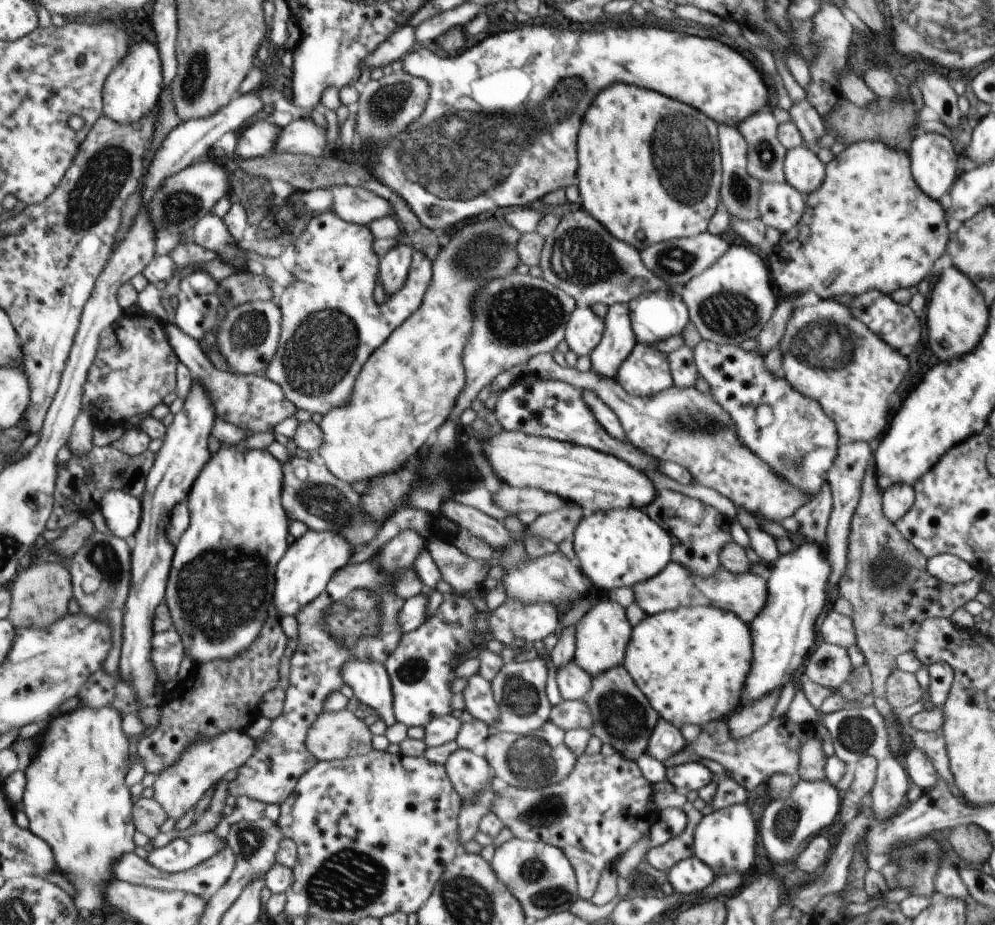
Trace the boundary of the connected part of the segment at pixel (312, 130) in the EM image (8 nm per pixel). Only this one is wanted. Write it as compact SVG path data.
M308 116L294 119L286 127L282 127L274 146L276 154L292 153L313 157L325 154L328 150L326 130L317 126Z

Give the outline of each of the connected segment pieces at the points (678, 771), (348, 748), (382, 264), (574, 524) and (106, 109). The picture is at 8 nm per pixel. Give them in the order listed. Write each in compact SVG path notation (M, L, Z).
M689 762L667 768L665 778L668 779L678 790L689 790L693 797L698 794L701 788L712 782L715 777L710 769L702 763Z
M348 709L323 711L310 726L306 735L306 748L318 761L342 760L348 757L368 754L372 748L372 734L369 726Z
M401 237L399 243L381 257L379 262L379 281L386 295L396 294L406 282L411 267L413 248Z
M570 503L569 506L562 506L560 510L539 515L532 524L525 526L524 533L534 534L542 540L552 540L558 545L572 538L582 518L582 508L576 503Z
M147 40L130 44L128 54L120 64L108 74L103 91L103 114L118 124L138 122L144 116L150 115L161 100L164 69L162 68L161 53L156 45Z

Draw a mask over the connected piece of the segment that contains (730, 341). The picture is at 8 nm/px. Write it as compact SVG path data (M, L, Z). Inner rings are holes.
M730 245L730 250L716 260L710 268L706 268L702 274L694 276L681 289L681 297L689 310L689 320L696 326L702 339L706 339L720 345L739 345L748 338L757 337L776 308L776 296L774 296L773 282L770 280L771 272L764 254L756 254L750 250L749 245Z

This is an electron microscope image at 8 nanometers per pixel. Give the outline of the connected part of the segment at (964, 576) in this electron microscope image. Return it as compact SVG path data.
M942 553L927 559L926 570L930 576L946 584L962 584L978 578L979 571L952 553Z

